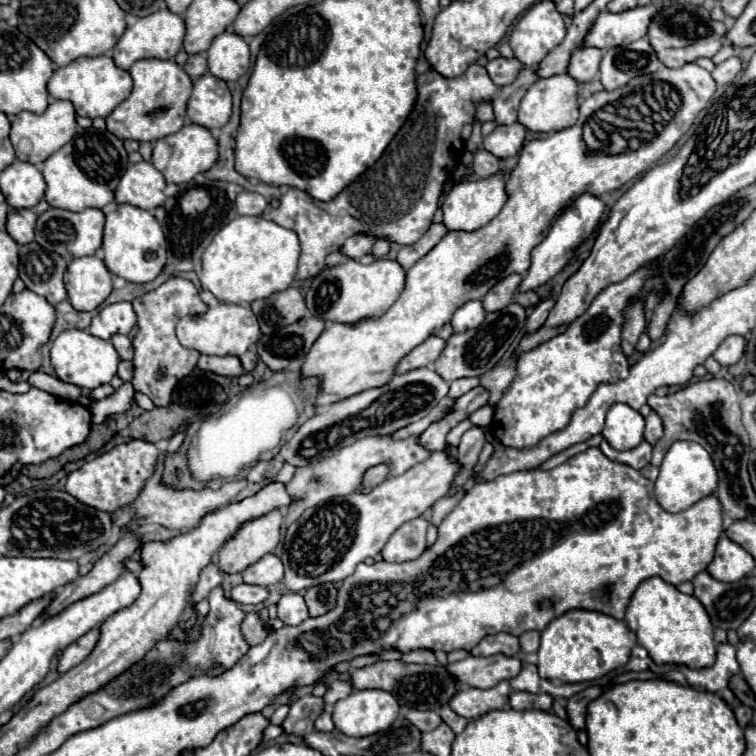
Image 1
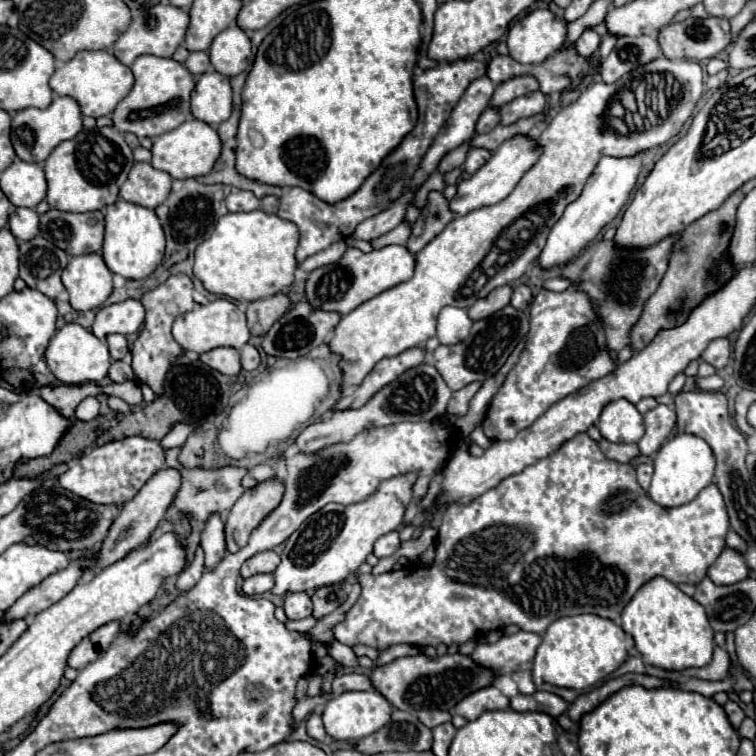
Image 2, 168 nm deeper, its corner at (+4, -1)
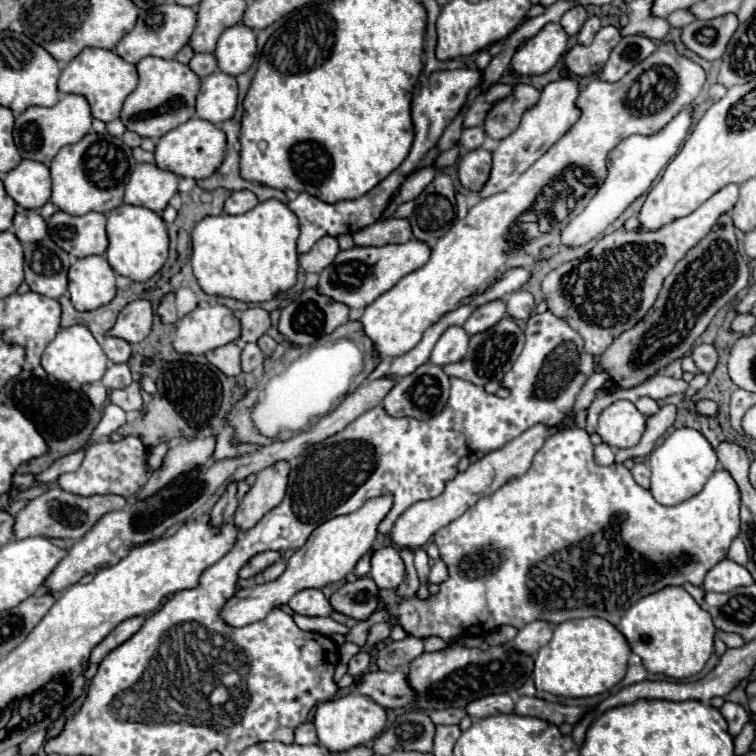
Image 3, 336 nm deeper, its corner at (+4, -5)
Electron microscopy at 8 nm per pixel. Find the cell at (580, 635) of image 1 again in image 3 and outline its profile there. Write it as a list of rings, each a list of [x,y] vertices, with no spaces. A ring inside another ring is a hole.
[[[576,618],[554,626],[554,634],[536,654],[534,684],[564,698],[586,698],[608,692],[626,674],[630,646],[620,630],[602,618]]]

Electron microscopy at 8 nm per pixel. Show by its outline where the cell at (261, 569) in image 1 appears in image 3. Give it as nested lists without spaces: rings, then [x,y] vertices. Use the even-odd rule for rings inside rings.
[[[272,550],[270,552],[260,552],[254,558],[250,558],[248,564],[240,570],[240,578],[252,578],[252,576],[256,576],[262,570],[266,570],[268,566],[272,566],[278,560],[280,560],[278,552],[272,552]]]

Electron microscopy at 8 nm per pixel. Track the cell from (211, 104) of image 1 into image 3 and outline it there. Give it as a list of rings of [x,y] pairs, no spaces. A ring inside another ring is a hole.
[[[214,72],[202,80],[200,92],[196,96],[196,114],[202,120],[220,124],[230,120],[238,104],[238,86],[234,76],[224,72]]]

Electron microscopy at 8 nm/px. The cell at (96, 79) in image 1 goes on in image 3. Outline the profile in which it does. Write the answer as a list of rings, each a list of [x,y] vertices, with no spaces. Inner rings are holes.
[[[84,48],[68,66],[62,70],[60,80],[58,80],[58,90],[62,94],[80,94],[88,100],[92,116],[110,122],[120,116],[122,104],[126,96],[136,88],[138,84],[138,74],[136,66],[124,62],[116,52],[112,50],[102,50],[102,48]]]

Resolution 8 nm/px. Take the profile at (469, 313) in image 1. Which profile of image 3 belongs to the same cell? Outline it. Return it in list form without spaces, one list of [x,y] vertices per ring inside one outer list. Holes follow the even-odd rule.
[[[450,326],[444,330],[444,334],[440,336],[440,340],[436,342],[430,360],[438,366],[450,364],[450,362],[458,362],[468,348],[468,334],[462,326]]]

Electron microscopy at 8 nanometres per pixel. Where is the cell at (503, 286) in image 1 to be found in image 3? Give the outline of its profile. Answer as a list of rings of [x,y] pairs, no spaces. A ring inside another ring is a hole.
[[[492,300],[492,302],[486,302],[482,306],[478,306],[470,318],[464,322],[464,330],[468,334],[478,334],[478,332],[484,332],[488,328],[492,328],[502,316],[506,314],[506,304],[502,300]]]

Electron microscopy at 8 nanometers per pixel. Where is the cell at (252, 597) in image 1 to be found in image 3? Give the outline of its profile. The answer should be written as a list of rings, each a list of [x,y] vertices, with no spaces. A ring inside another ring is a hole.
[[[278,560],[276,564],[268,566],[264,572],[256,574],[256,576],[254,576],[254,582],[256,582],[256,584],[266,584],[266,582],[272,582],[272,580],[276,580],[276,578],[284,572],[284,568],[286,568],[286,562],[284,562],[284,560]]]

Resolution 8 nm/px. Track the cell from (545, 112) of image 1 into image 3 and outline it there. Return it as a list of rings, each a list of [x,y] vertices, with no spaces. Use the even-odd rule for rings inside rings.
[[[516,84],[514,94],[494,104],[494,108],[488,112],[484,120],[486,134],[494,140],[506,138],[510,132],[514,132],[514,128],[518,128],[524,112],[538,102],[538,96],[540,92],[534,86]]]

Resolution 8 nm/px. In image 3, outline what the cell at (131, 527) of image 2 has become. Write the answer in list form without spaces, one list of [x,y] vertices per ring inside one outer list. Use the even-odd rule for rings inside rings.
[[[214,438],[206,440],[192,440],[192,442],[182,442],[166,454],[162,466],[152,472],[150,480],[140,488],[138,498],[150,496],[150,492],[158,492],[158,488],[164,488],[174,480],[174,476],[182,476],[182,472],[190,472],[190,468],[196,468],[198,464],[204,464],[214,450]]]

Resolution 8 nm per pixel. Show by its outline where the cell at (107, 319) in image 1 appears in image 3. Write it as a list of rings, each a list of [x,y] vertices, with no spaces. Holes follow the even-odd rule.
[[[134,300],[120,310],[116,324],[108,330],[108,334],[134,344],[148,336],[152,320],[154,320],[152,304],[146,300]]]

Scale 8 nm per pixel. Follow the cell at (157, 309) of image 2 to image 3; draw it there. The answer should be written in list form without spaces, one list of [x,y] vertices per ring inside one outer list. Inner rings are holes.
[[[168,292],[160,298],[160,304],[158,304],[158,316],[162,320],[162,324],[176,324],[180,320],[180,314],[176,310],[176,302],[174,302],[174,296],[176,292]]]

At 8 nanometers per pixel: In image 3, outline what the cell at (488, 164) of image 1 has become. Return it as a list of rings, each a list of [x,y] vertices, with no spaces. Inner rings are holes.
[[[476,148],[476,150],[466,152],[460,158],[460,166],[458,166],[458,178],[462,186],[472,192],[478,192],[488,180],[490,164],[492,164],[492,156],[488,150]]]

